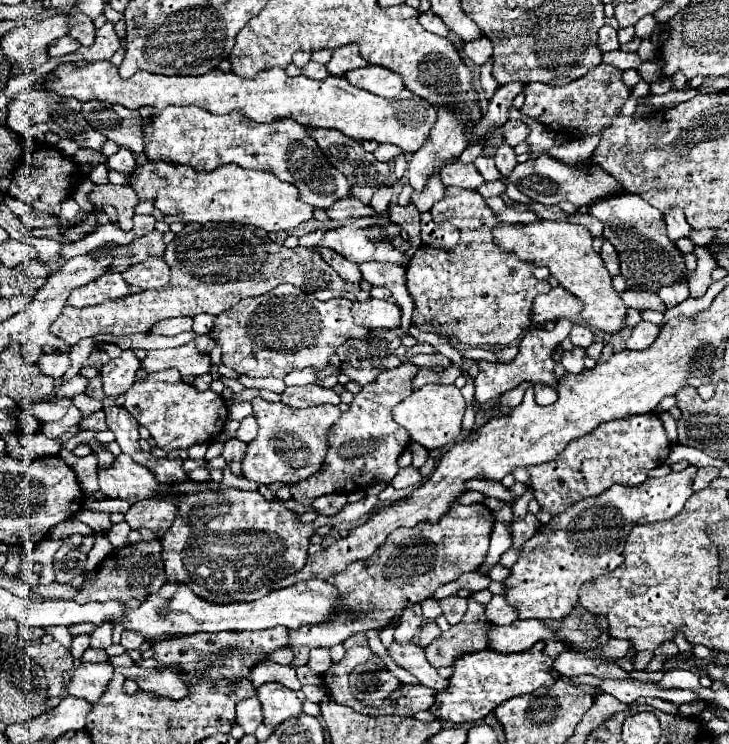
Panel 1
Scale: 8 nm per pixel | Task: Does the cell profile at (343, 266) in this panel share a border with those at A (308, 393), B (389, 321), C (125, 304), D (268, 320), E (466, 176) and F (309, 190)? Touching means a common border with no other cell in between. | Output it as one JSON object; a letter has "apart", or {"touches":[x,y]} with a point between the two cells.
{"A":"apart","B":"apart","C":{"touches":[334,269]},"D":"apart","E":"apart","F":"apart"}

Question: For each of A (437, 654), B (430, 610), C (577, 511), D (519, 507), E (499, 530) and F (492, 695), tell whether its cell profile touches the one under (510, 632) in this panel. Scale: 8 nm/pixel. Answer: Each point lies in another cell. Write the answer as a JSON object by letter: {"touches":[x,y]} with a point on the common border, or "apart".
{"A":{"touches":[487,636]},"B":"apart","C":{"touches":[531,618]},"D":"apart","E":"apart","F":{"touches":[524,650]}}

